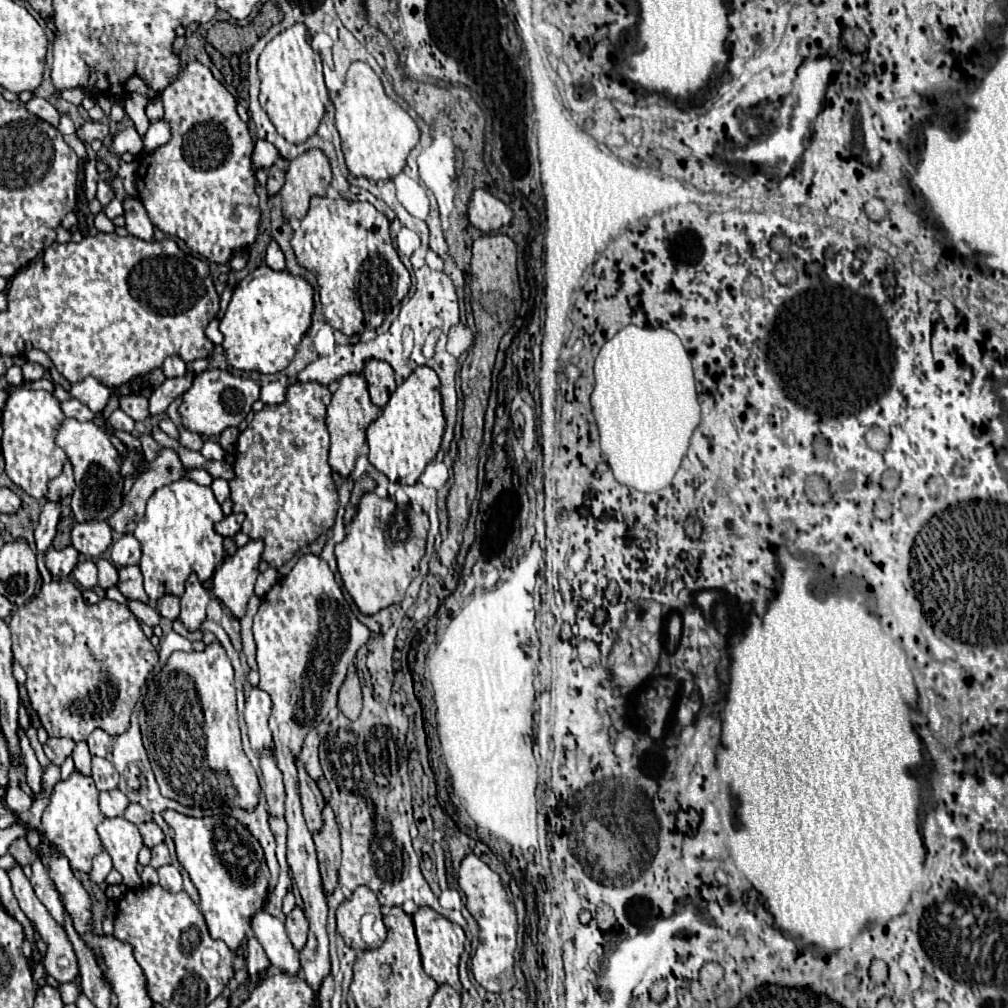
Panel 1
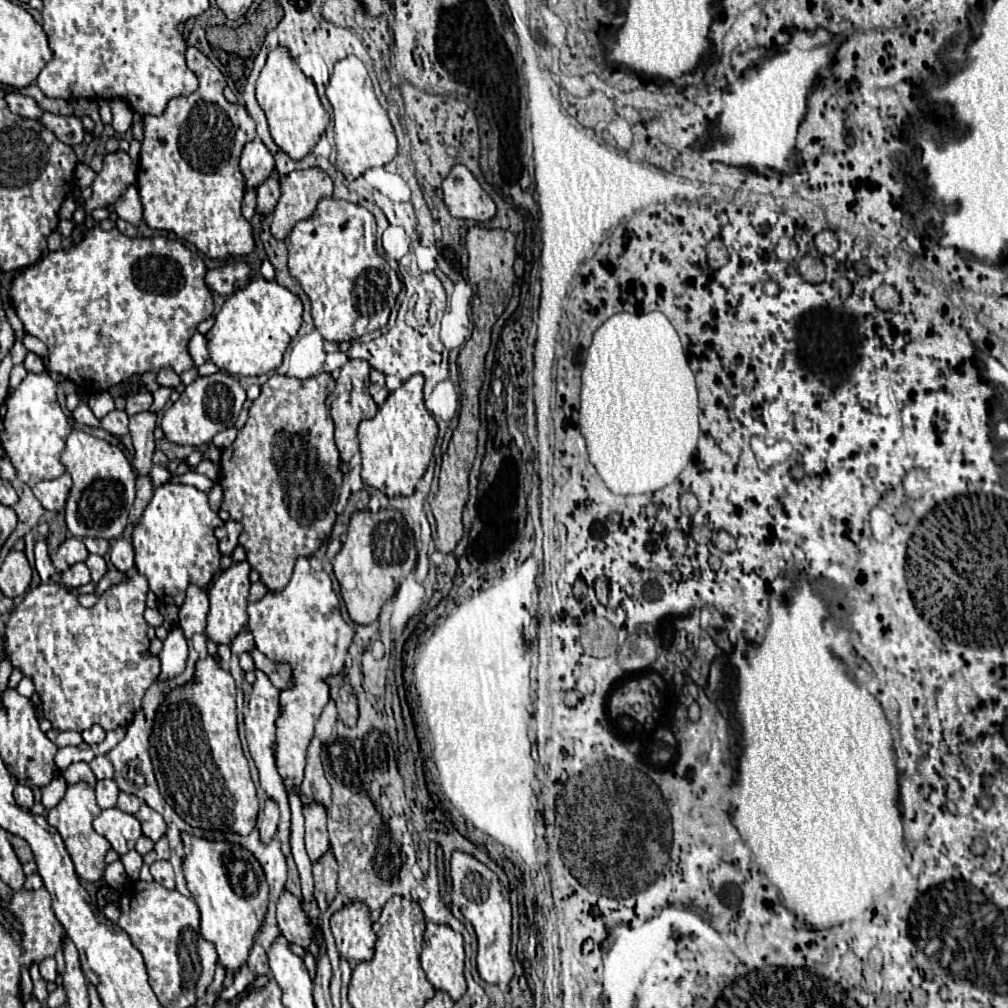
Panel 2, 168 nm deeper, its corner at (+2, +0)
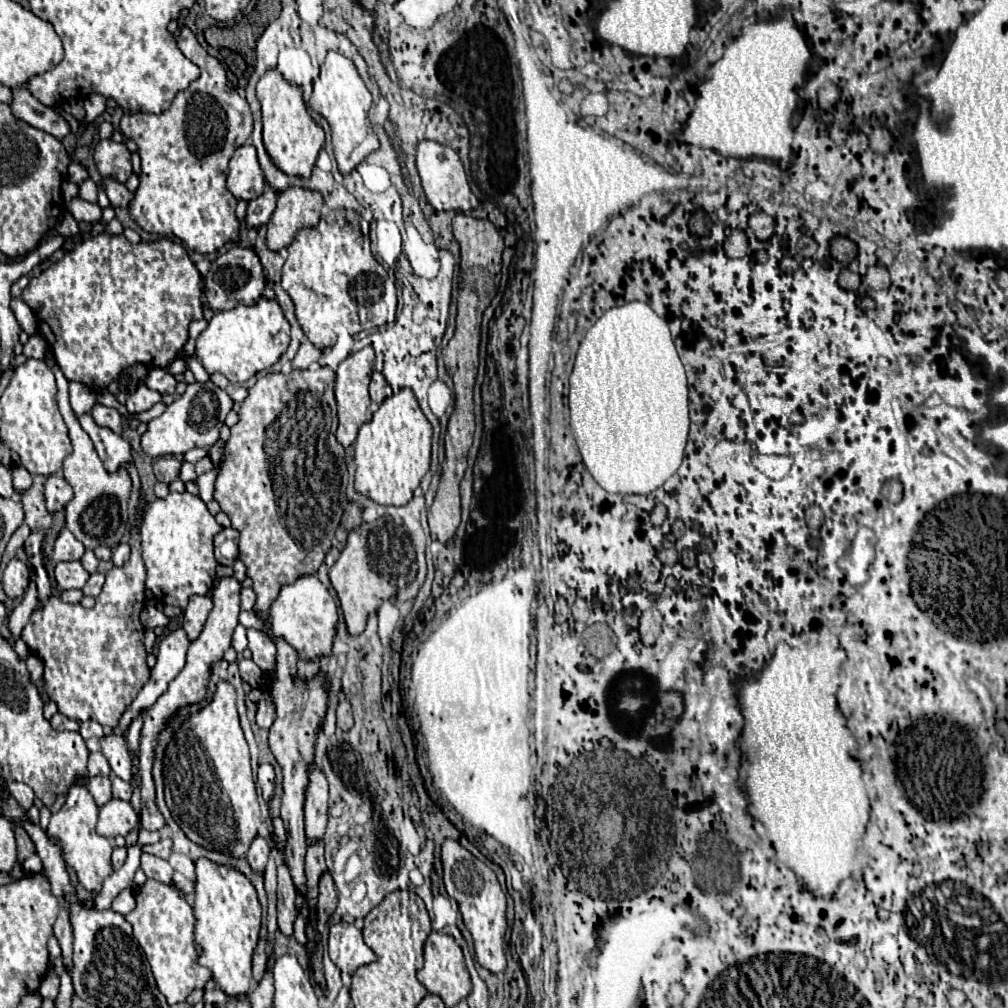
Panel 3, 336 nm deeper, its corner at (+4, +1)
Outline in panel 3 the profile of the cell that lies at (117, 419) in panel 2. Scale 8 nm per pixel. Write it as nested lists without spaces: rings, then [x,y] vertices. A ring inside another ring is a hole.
[[[96,403],[90,413],[92,413],[92,417],[94,417],[94,421],[96,421],[98,425],[102,425],[102,427],[106,427],[106,429],[112,429],[114,433],[120,433],[120,435],[122,435],[122,431],[124,431],[124,421],[122,421],[122,415],[120,415],[114,407],[106,407],[106,405]]]

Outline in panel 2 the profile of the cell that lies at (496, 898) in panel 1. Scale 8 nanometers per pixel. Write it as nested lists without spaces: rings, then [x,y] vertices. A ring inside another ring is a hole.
[[[454,850],[450,860],[452,876],[452,902],[460,906],[460,912],[474,926],[477,937],[478,972],[488,984],[506,986],[514,976],[514,966],[510,958],[510,900],[502,894],[498,876],[478,862],[474,856]]]

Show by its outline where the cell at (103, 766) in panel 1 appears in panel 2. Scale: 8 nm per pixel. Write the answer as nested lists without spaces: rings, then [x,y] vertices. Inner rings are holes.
[[[96,756],[90,762],[90,768],[92,768],[92,772],[96,774],[98,780],[104,780],[104,778],[112,778],[114,776],[114,768],[112,768],[112,764],[110,764],[110,760],[106,756]]]

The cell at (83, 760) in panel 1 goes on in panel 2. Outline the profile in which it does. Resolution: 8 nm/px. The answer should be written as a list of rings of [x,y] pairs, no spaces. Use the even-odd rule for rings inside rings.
[[[74,762],[74,764],[70,764],[64,772],[62,772],[62,776],[64,776],[64,780],[68,782],[68,784],[76,784],[76,782],[86,782],[88,786],[96,786],[96,776],[92,774],[92,770],[90,770],[90,766],[86,764],[86,762]]]

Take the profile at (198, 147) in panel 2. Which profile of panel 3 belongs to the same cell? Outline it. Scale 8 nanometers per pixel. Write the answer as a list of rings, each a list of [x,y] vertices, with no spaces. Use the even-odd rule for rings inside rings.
[[[188,27],[182,29],[178,47],[200,67],[200,77],[174,97],[168,111],[160,115],[130,113],[120,123],[122,133],[136,141],[142,159],[140,185],[134,203],[130,203],[130,215],[144,231],[174,235],[190,249],[210,255],[226,243],[238,241],[236,197],[226,187],[226,175],[232,153],[252,133],[252,113],[246,99],[228,89],[220,61],[208,55]]]

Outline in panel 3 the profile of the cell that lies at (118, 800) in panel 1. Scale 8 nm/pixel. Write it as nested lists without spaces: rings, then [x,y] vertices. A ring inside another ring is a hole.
[[[92,777],[88,781],[88,791],[92,793],[98,807],[106,805],[112,799],[112,781],[110,781],[110,777]]]

